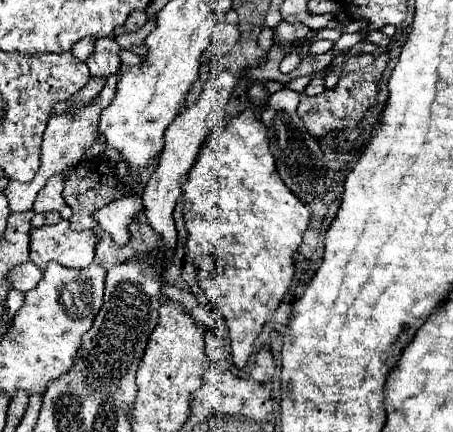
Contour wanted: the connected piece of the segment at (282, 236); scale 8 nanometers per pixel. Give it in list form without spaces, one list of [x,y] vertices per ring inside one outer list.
[[[245,110],[233,120],[221,124],[207,136],[207,142],[183,184],[183,198],[183,220],[189,232],[187,250],[197,268],[199,288],[227,318],[233,362],[237,368],[245,368],[253,352],[253,342],[291,288],[295,252],[299,250],[303,232],[309,226],[311,210],[291,190],[287,190],[279,178],[267,142],[267,128],[251,110]]]

